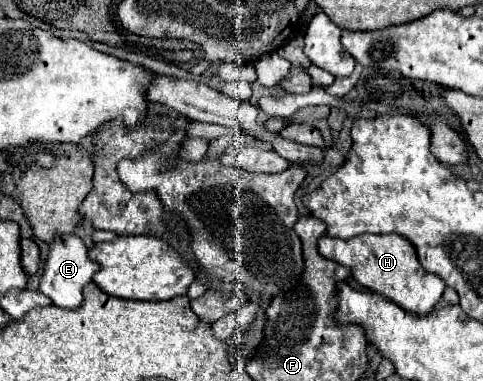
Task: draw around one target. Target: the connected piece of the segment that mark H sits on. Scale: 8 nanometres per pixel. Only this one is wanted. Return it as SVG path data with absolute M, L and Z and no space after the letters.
M361 234L349 240L323 236L317 242L317 250L323 258L347 266L361 286L385 296L387 300L393 300L407 312L427 314L443 296L445 282L419 264L413 244L399 234Z

